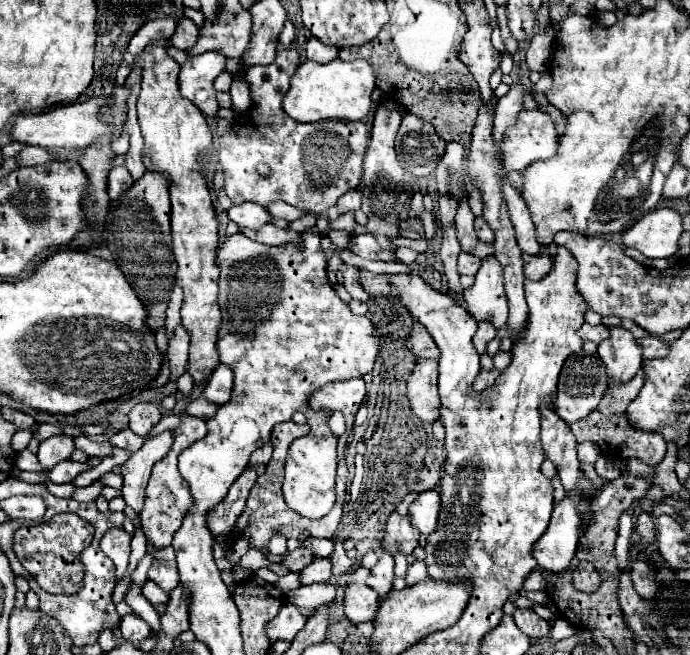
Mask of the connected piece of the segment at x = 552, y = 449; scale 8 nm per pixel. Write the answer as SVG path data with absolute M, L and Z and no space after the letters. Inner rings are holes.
M542 406L540 414L542 446L546 450L546 456L556 464L566 492L572 492L576 488L576 480L582 476L576 456L576 438L570 432L570 426L556 412L552 412L550 406Z

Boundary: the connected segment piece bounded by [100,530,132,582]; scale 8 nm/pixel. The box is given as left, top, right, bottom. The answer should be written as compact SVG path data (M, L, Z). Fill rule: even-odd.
M110 530L100 540L100 548L116 564L116 582L120 582L126 574L128 556L130 556L130 540L132 540L132 536L124 530Z

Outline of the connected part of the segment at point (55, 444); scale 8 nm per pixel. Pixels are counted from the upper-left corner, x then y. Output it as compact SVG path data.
M54 436L54 438L48 438L48 440L42 440L40 442L40 448L38 448L38 460L42 464L44 470L52 470L56 464L64 462L62 454L64 450L74 450L74 440L70 436Z

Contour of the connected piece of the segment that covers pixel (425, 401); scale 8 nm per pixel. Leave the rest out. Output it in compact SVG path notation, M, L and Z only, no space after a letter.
M420 360L408 378L408 400L414 414L430 424L440 416L438 404L438 362Z

